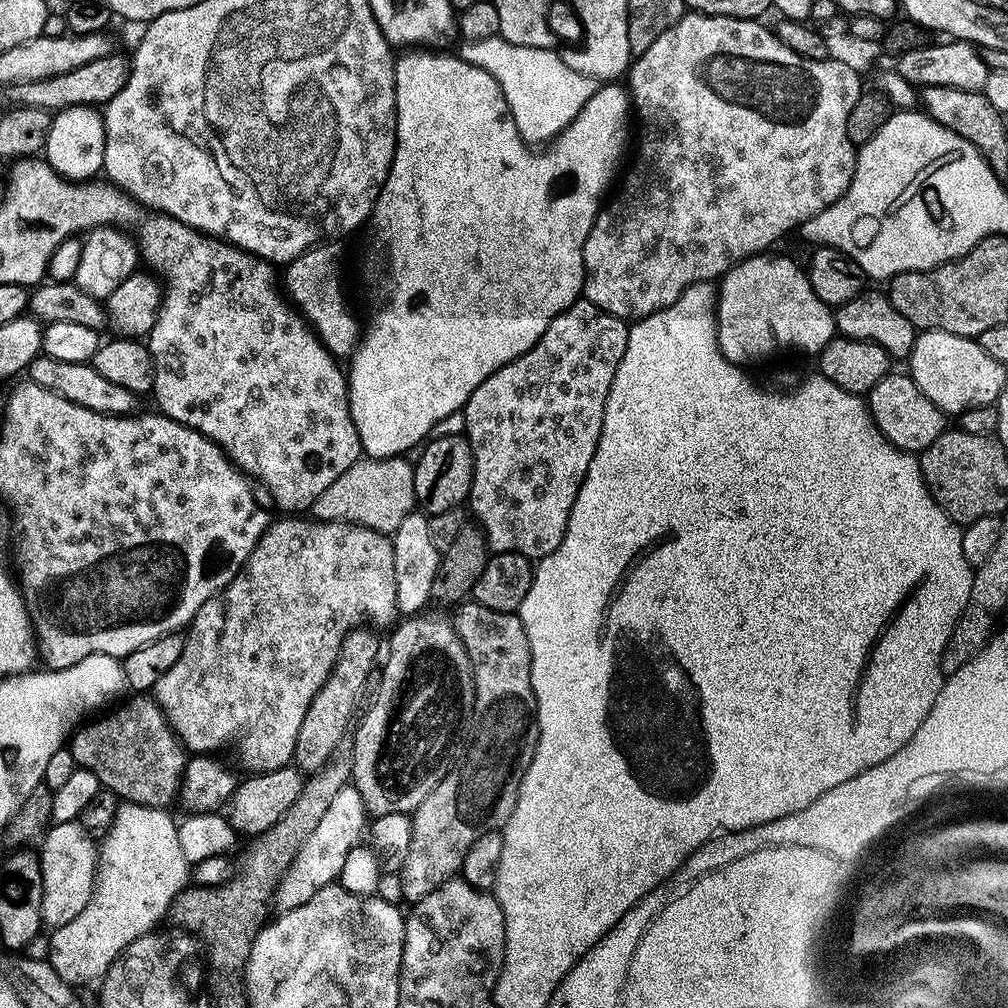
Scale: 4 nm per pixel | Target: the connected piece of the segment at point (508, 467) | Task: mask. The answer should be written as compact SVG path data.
M577 302L577 303L574 303L574 304L571 304L571 306L569 306L569 308L567 308L567 309L566 309L566 311L564 311L564 312L563 312L563 313L562 313L562 314L558 314L558 318L554 318L554 322L550 322L550 326L546 326L546 330L545 330L545 331L544 331L544 333L543 333L543 334L542 334L542 338L538 338L538 342L537 342L537 343L536 343L536 345L535 345L535 346L534 346L534 347L533 347L533 348L532 348L532 349L531 349L531 350L529 350L529 352L527 352L527 353L526 353L526 354L522 354L522 355L521 355L521 356L520 356L520 357L519 357L519 358L517 358L517 359L516 359L516 360L511 360L511 361L510 361L510 362L509 362L509 364L507 364L507 365L506 365L506 366L502 366L502 367L501 367L501 368L500 368L500 369L498 369L498 370L497 370L497 372L495 372L495 373L494 373L494 374L490 374L490 378L486 378L486 382L482 382L482 386L478 386L478 390L474 390L474 391L473 391L473 392L472 392L472 393L471 393L471 394L470 394L470 398L469 398L469 399L468 399L468 400L467 400L467 401L466 401L466 402L465 402L465 404L464 404L464 406L463 406L463 409L462 409L462 417L463 417L463 416L464 416L464 429L462 429L462 432L463 432L463 435L464 435L464 436L465 436L465 437L466 437L466 439L467 439L467 441L468 441L468 445L469 445L469 446L470 446L470 450L471 450L471 451L472 451L472 488L471 488L471 489L470 489L470 490L469 490L469 492L468 492L468 498L467 498L467 501L466 501L466 504L467 504L467 507L468 507L468 508L469 508L469 509L470 509L470 512L471 512L471 508L470 508L470 507L472 507L472 512L473 512L473 514L474 514L474 515L476 515L476 517L474 517L474 520L475 520L475 523L476 523L476 524L477 524L477 525L479 525L479 528L480 528L480 529L481 529L481 531L482 531L482 532L483 532L483 534L484 534L484 537L485 537L485 539L486 539L486 540L487 540L487 545L488 545L488 547L489 547L489 549L491 549L491 551L492 551L492 552L493 552L493 553L497 553L497 552L517 552L517 553L518 553L518 554L522 554L522 555L523 555L523 556L526 556L526 557L528 557L528 559L529 559L529 560L531 560L531 561L533 561L533 562L538 562L538 561L539 561L539 560L541 560L541 558L543 558L543 556L549 556L549 555L550 555L550 553L552 553L552 552L553 552L553 551L554 551L554 550L558 550L558 546L559 546L559 545L560 545L560 543L561 543L561 542L562 542L562 538L563 538L563 537L564 537L564 535L565 535L565 534L566 534L566 526L567 526L567 525L568 525L568 519L569 519L569 518L570 518L570 510L571 510L571 509L572 509L572 507L573 507L573 506L574 506L574 498L578 498L578 490L579 490L579 489L580 489L580 487L581 487L581 486L582 486L582 482L583 482L583 481L584 481L584 479L585 479L585 478L586 478L586 474L587 474L587 473L588 473L588 471L589 471L589 470L590 470L590 462L591 462L591 461L592 461L592 459L593 459L593 458L594 458L594 450L598 450L598 438L599 438L599 437L600 437L600 435L601 435L601 434L602 434L602 422L603 422L603 421L604 421L604 415L605 415L605 414L606 414L606 398L607 398L607 397L608 397L608 395L609 395L609 394L610 394L610 386L611 386L611 385L612 385L612 383L613 383L613 382L614 382L614 374L615 374L615 373L616 373L616 371L617 371L617 370L618 370L618 366L619 366L619 365L620 365L620 363L621 363L621 362L622 362L622 354L626 354L626 342L627 342L627 341L628 341L628 330L629 330L629 325L628 325L628 324L627 324L627 323L625 323L625 321L623 321L623 320L619 320L619 318L617 318L617 316L611 316L611 315L610 315L610 314L609 314L609 313L608 313L608 312L607 312L607 311L606 311L606 310L602 310L602 309L601 309L601 308L599 308L599 307L598 307L598 306L594 306L594 305L593 305L593 304L590 304L590 303L587 303L587 302Z

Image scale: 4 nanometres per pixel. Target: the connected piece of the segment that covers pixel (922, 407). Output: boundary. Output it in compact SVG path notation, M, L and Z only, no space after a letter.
M889 371L882 382L878 382L878 386L866 393L866 403L878 430L895 448L919 454L930 446L930 442L934 442L934 438L946 431L949 417L938 406L934 406L934 402L930 402L922 390L918 390L911 375L896 371Z

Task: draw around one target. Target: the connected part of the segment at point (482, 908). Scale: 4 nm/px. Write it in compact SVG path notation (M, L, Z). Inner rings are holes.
M453 878L411 905L410 911L404 921L400 988L430 988L430 984L436 984L436 968L502 970L506 918L491 891L475 888L463 878Z

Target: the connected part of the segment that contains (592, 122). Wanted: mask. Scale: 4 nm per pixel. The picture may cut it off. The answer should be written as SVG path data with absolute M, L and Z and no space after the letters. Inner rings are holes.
M604 82L597 87L590 102L578 110L574 122L556 135L559 140L568 140L568 176L574 180L574 214L580 214L580 224L594 226L605 199L604 191L624 160L628 119L631 121L633 116L634 105L627 87L620 82Z

